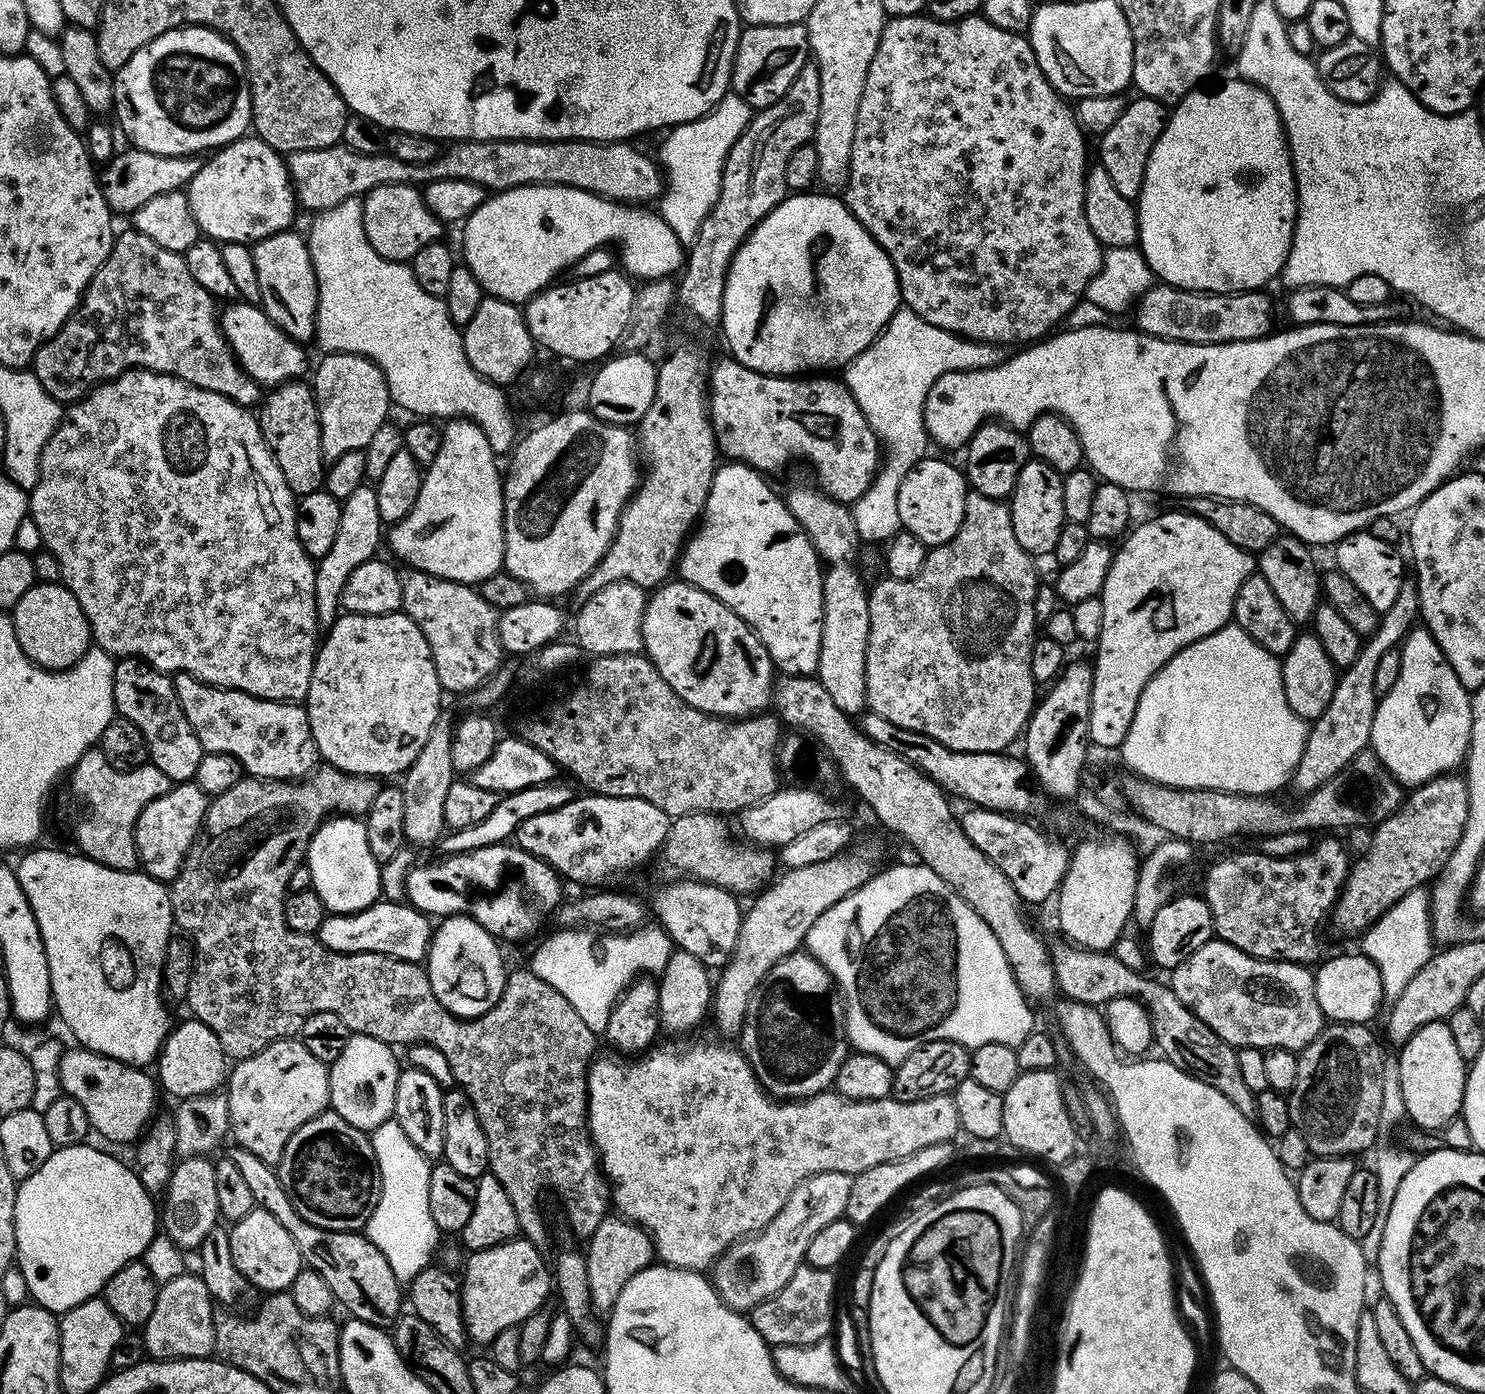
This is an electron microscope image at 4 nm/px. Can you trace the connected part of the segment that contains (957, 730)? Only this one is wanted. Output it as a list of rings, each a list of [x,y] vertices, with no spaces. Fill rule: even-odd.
[[[969,491],[966,498],[966,510],[962,518],[962,526],[958,526],[958,534],[950,538],[950,542],[937,544],[931,549],[918,574],[914,578],[894,580],[883,578],[876,585],[871,585],[868,593],[868,609],[870,610],[870,634],[866,646],[866,698],[867,707],[874,714],[894,722],[894,726],[902,726],[906,730],[914,730],[918,734],[926,734],[934,738],[934,742],[942,742],[955,752],[1004,752],[1028,726],[1028,719],[1036,707],[1038,685],[1034,674],[1030,674],[1030,650],[1038,635],[1035,620],[1034,602],[1038,579],[1033,557],[1022,550],[1018,538],[1014,538],[1014,526],[1010,518],[1010,507],[1005,501],[988,498],[986,494]]]

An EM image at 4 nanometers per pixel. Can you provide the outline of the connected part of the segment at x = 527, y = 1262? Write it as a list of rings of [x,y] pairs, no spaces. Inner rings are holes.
[[[517,1238],[478,1250],[463,1261],[461,1314],[467,1339],[472,1344],[488,1345],[502,1334],[502,1330],[519,1326],[523,1320],[530,1318],[530,1314],[541,1311],[547,1305],[544,1303],[548,1295],[554,1292],[554,1277],[549,1261],[544,1261],[540,1252],[543,1251],[529,1240]]]

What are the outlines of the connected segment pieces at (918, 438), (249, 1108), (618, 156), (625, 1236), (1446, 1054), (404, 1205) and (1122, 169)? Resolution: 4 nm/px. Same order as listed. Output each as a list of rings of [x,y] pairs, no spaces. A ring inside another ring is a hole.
[[[901,306],[875,342],[843,369],[842,379],[848,385],[854,402],[858,402],[862,414],[866,414],[866,422],[870,422],[876,437],[886,449],[886,459],[876,474],[876,480],[854,505],[855,511],[862,517],[856,522],[861,541],[887,542],[901,531],[898,486],[902,486],[904,475],[925,459],[927,452],[924,451],[930,445],[930,437],[924,428],[924,407],[930,386],[934,386],[942,374],[989,368],[997,363],[996,352],[993,345],[983,344],[981,340],[967,340],[965,336],[950,334],[950,330],[938,330],[938,326],[930,326],[926,318],[918,318],[914,310]],[[880,511],[885,512],[884,520],[876,520]]]
[[[298,1038],[276,1040],[258,1054],[235,1061],[226,1076],[231,1139],[262,1162],[279,1165],[290,1134],[329,1107],[329,1071],[329,1065],[318,1062]]]
[[[461,140],[452,142],[447,145],[448,148],[441,151],[433,160],[425,164],[411,164],[410,162],[398,162],[398,158],[387,154],[358,154],[354,150],[345,148],[343,143],[335,144],[329,148],[322,150],[298,150],[297,152],[287,153],[286,163],[288,165],[288,173],[292,179],[292,188],[296,192],[296,203],[301,209],[309,208],[312,214],[328,211],[332,207],[338,206],[342,202],[346,202],[346,198],[365,197],[370,190],[374,190],[374,186],[386,186],[387,184],[411,184],[413,186],[423,186],[430,183],[432,180],[445,180],[446,178],[462,178],[466,182],[474,182],[478,186],[482,186],[489,193],[505,192],[508,188],[517,188],[518,186],[526,186],[527,184],[557,184],[558,186],[566,186],[567,188],[577,188],[578,190],[586,190],[592,192],[596,196],[602,196],[605,200],[615,200],[621,204],[636,206],[635,204],[644,204],[647,200],[652,202],[659,201],[664,195],[666,181],[664,173],[657,161],[652,160],[644,152],[639,152],[636,148],[631,148],[633,145],[628,142],[601,142],[599,140]]]
[[[616,1214],[605,1216],[604,1220],[594,1230],[594,1234],[587,1237],[586,1274],[590,1278],[590,1298],[592,1307],[597,1313],[611,1313],[614,1302],[618,1300],[618,1294],[622,1292],[622,1286],[634,1278],[642,1269],[649,1267],[654,1260],[652,1238],[638,1224],[625,1220]]]
[[[1445,1021],[1430,1022],[1430,1026],[1422,1026],[1410,1042],[1406,1042],[1399,1049],[1400,1057],[1400,1085],[1402,1086],[1402,1098],[1406,1102],[1408,1111],[1407,1119],[1413,1120],[1420,1128],[1428,1132],[1439,1133],[1452,1120],[1461,1115],[1464,1107],[1464,1087],[1468,1081],[1468,1068],[1462,1054],[1458,1054],[1454,1038],[1450,1034],[1450,1026]]]
[[[394,1118],[387,1120],[382,1126],[371,1129],[370,1135],[376,1161],[380,1167],[380,1197],[374,1214],[368,1220],[366,1235],[370,1242],[374,1242],[374,1246],[378,1246],[378,1250],[382,1250],[386,1262],[390,1262],[390,1270],[394,1270],[394,1278],[398,1278],[401,1286],[408,1286],[420,1271],[433,1263],[434,1253],[438,1248],[438,1243],[436,1244],[438,1229],[434,1218],[430,1218],[430,1174],[432,1173],[430,1160],[420,1153],[418,1146],[414,1146],[410,1138],[406,1138],[406,1130],[402,1130],[402,1126]]]
[[[1137,95],[1135,99],[1129,99],[1125,103],[1122,114],[1118,117],[1118,122],[1114,122],[1114,126],[1110,126],[1110,130],[1106,130],[1106,134],[1099,137],[1098,140],[1098,144],[1100,144],[1098,163],[1104,167],[1106,174],[1110,174],[1110,178],[1114,182],[1114,187],[1121,192],[1122,198],[1133,202],[1139,201],[1140,199],[1140,191],[1146,178],[1146,166],[1150,162],[1150,154],[1154,150],[1154,146],[1158,142],[1162,130],[1167,126],[1170,115],[1169,109],[1161,101],[1141,95]]]

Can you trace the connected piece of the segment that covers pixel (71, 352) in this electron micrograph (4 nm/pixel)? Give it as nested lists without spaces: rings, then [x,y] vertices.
[[[129,230],[115,237],[112,249],[102,266],[90,278],[88,289],[80,299],[80,305],[70,318],[47,342],[40,345],[32,360],[30,371],[42,382],[42,386],[61,405],[71,406],[84,399],[90,386],[103,384],[127,372],[129,368],[144,368],[148,372],[161,372],[176,376],[182,382],[192,384],[214,394],[222,394],[249,410],[255,409],[262,400],[262,388],[246,370],[226,342],[218,319],[218,301],[194,278],[190,278],[190,266],[183,255],[158,246],[146,234]]]

